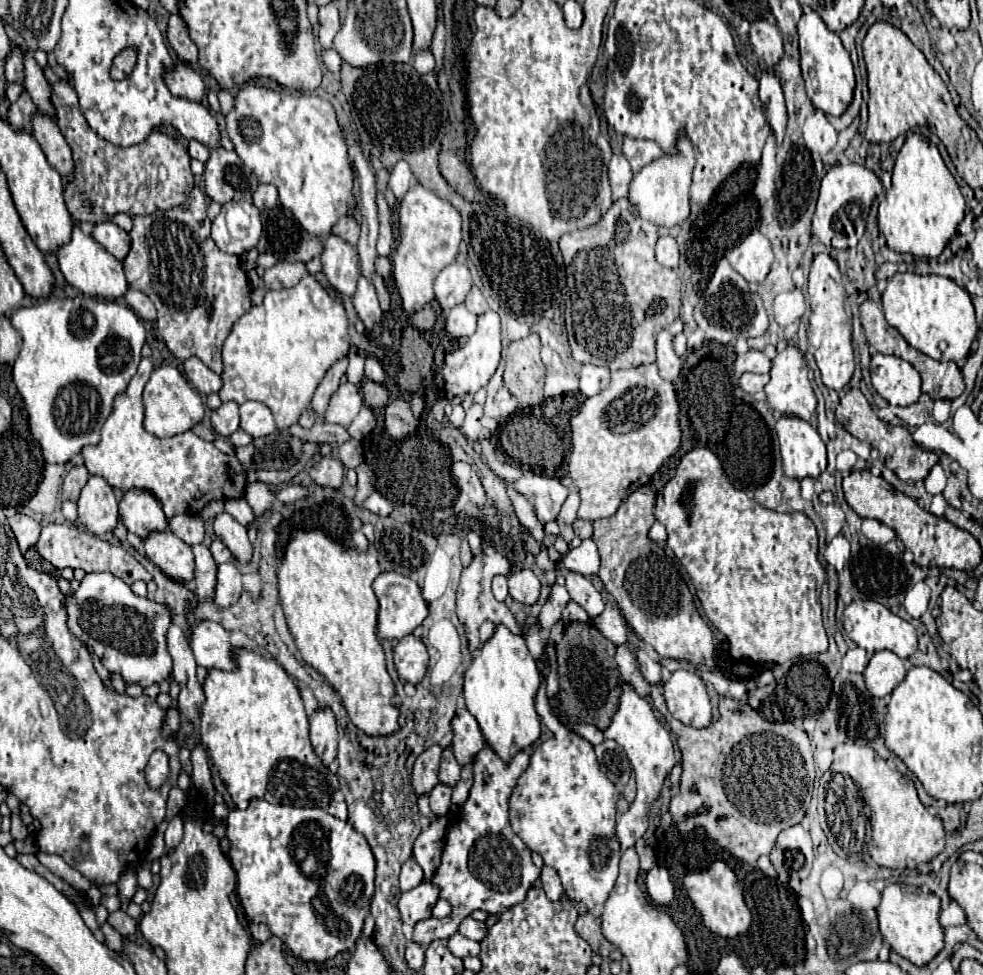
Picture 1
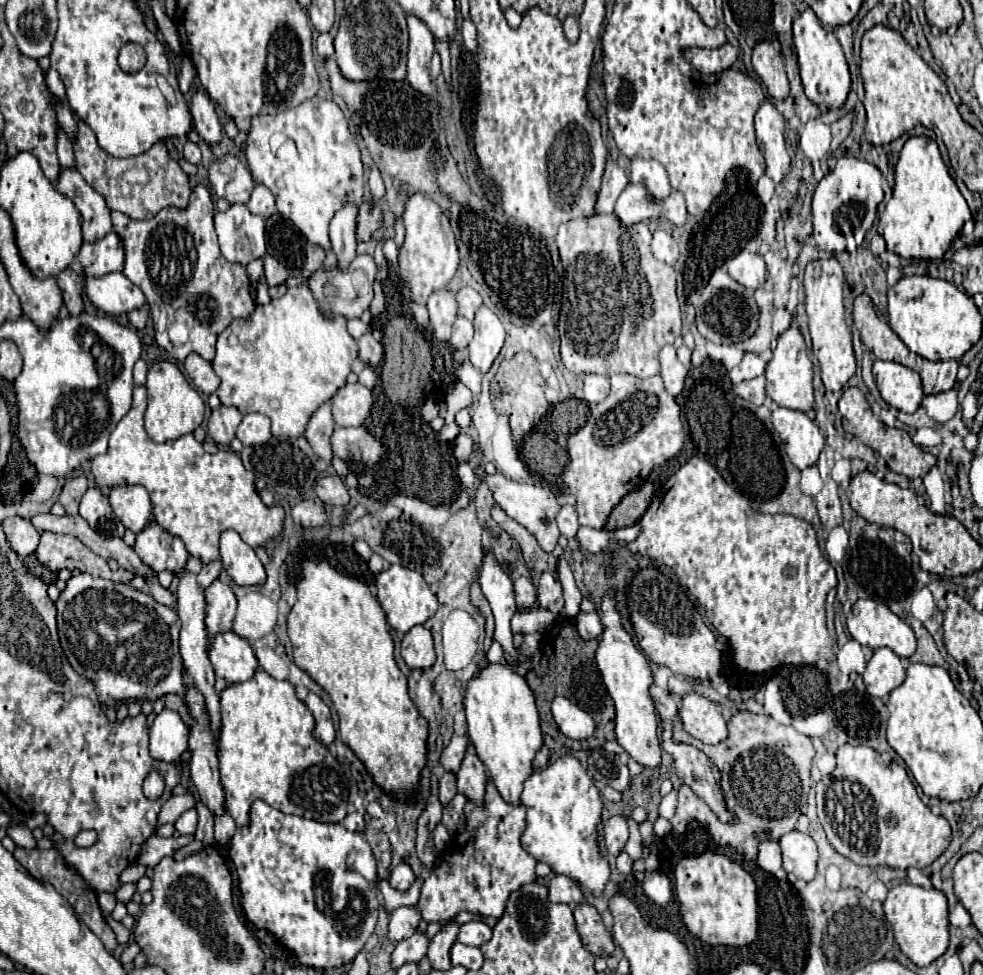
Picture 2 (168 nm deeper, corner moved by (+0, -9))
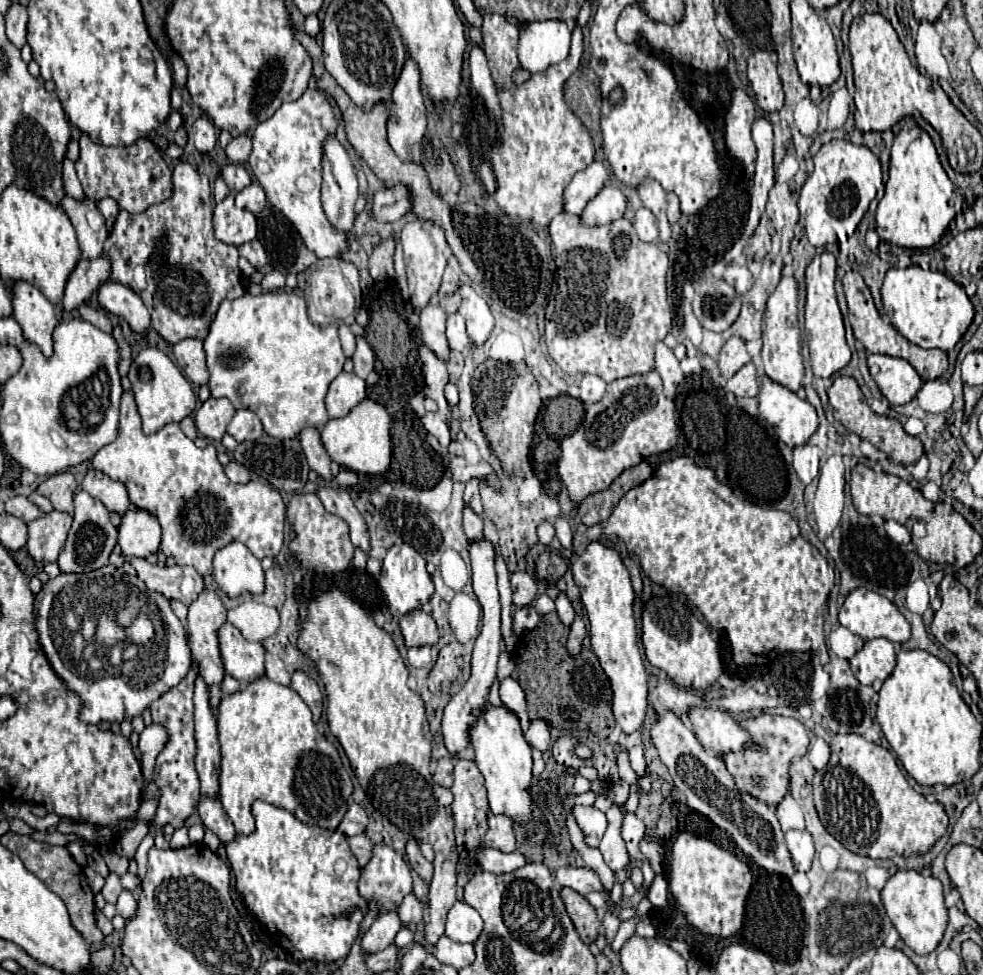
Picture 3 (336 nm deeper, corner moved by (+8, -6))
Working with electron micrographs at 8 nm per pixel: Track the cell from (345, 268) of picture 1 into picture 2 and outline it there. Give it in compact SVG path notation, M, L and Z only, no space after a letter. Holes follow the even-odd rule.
M345 205L337 211L337 215L331 221L329 239L331 239L331 251L337 257L337 267L345 271L351 261L355 259L357 249L357 237L355 237L355 205Z

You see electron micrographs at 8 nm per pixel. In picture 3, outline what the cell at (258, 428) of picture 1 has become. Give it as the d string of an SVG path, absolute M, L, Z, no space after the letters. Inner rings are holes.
M237 410L233 420L229 422L227 434L231 434L237 442L259 440L263 436L263 424L251 410Z

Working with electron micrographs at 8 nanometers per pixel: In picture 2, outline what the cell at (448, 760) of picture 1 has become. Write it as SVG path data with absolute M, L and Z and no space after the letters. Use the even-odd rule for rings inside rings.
M453 735L451 743L443 749L441 753L441 767L447 771L447 773L457 773L459 771L459 765L461 765L461 759L463 759L463 753L467 749L469 741L465 737L459 737L459 735Z

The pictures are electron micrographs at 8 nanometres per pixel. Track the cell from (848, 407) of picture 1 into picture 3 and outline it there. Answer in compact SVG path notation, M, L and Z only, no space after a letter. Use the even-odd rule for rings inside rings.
M837 376L835 382L831 384L831 388L827 390L827 394L829 394L829 404L833 406L833 416L849 432L859 434L861 438L869 440L875 448L883 450L893 462L901 462L901 464L909 466L909 464L915 464L923 456L923 444L921 444L921 440L917 436L907 434L903 430L903 426L901 426L899 420L875 414L869 408L867 400L865 400L865 396L863 396L863 392L861 392L861 388L859 388L859 384L857 384L857 380L853 376Z

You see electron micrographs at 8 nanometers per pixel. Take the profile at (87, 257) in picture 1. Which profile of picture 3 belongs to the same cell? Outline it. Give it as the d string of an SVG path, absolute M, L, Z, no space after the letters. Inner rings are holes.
M103 282L97 292L99 292L99 304L107 312L121 316L131 326L133 332L147 334L151 330L149 312L139 294L135 294L131 288L119 282Z

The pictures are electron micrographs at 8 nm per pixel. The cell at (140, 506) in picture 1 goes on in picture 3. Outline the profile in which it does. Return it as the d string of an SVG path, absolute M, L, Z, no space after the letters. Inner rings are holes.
M93 468L87 470L87 474L81 482L81 488L85 492L89 492L93 498L101 500L107 506L107 510L125 514L131 506L129 496L127 496L127 488L121 482L111 480L107 474L103 474L99 470L93 470Z

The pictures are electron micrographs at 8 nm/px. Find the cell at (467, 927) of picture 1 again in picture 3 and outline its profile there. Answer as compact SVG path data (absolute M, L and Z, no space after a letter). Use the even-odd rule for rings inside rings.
M455 902L447 914L445 936L453 942L469 942L473 944L483 930L483 920L479 912L467 902Z

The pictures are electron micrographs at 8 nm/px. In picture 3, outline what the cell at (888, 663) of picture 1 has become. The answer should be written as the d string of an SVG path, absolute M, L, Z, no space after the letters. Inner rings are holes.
M887 638L867 640L849 662L855 678L871 686L875 680L885 680L895 668L895 644Z

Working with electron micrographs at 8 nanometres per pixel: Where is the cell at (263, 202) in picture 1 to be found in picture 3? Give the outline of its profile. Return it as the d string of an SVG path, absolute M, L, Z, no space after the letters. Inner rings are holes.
M253 182L251 186L247 186L247 188L243 188L241 192L235 194L235 206L249 210L253 214L259 214L265 208L265 202L267 202L265 192L257 182Z

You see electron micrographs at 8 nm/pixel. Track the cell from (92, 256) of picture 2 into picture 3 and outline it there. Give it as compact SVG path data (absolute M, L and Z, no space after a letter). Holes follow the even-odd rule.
M99 256L95 260L79 260L79 264L75 266L73 274L67 280L61 310L73 312L79 306L83 306L97 292L107 274L109 274L107 258Z

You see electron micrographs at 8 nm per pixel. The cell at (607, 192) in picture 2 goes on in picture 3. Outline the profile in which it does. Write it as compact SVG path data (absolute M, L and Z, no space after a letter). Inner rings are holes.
M593 162L577 172L563 192L563 212L581 214L583 206L605 186L609 174L603 162Z

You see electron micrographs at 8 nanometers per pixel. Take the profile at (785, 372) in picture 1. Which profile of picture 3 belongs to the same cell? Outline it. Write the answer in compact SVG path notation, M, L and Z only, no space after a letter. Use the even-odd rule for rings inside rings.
M781 276L779 286L767 300L767 310L763 318L763 368L765 374L787 386L789 390L799 390L803 382L803 356L801 356L801 336L797 326L797 282L793 276Z

